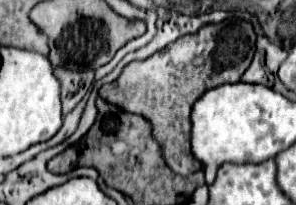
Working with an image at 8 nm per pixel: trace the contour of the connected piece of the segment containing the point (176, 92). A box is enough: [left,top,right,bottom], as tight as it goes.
[99,18,257,176]

